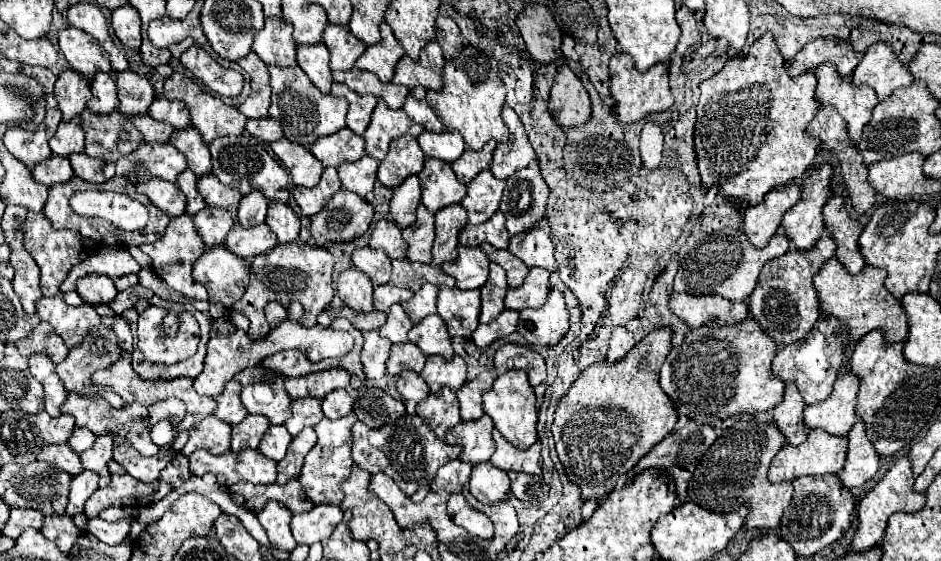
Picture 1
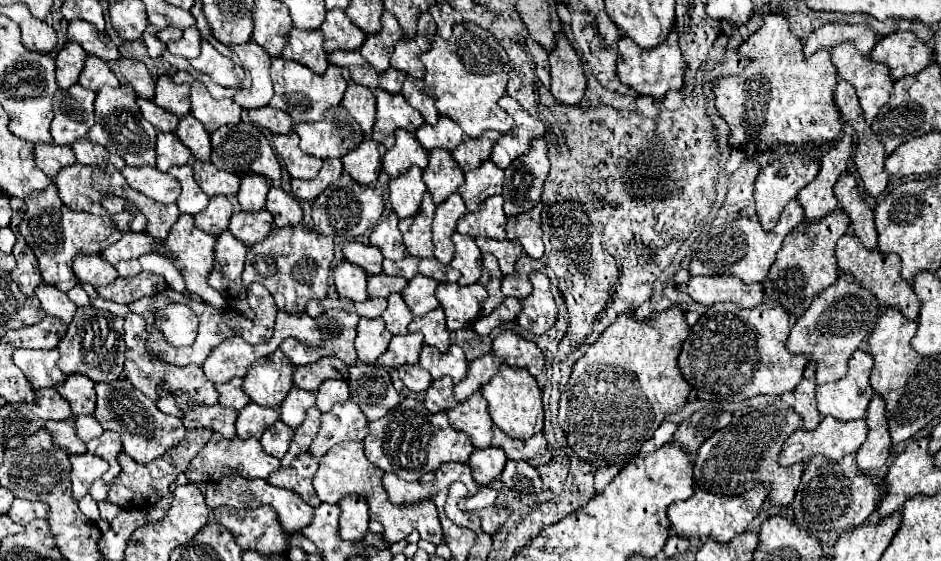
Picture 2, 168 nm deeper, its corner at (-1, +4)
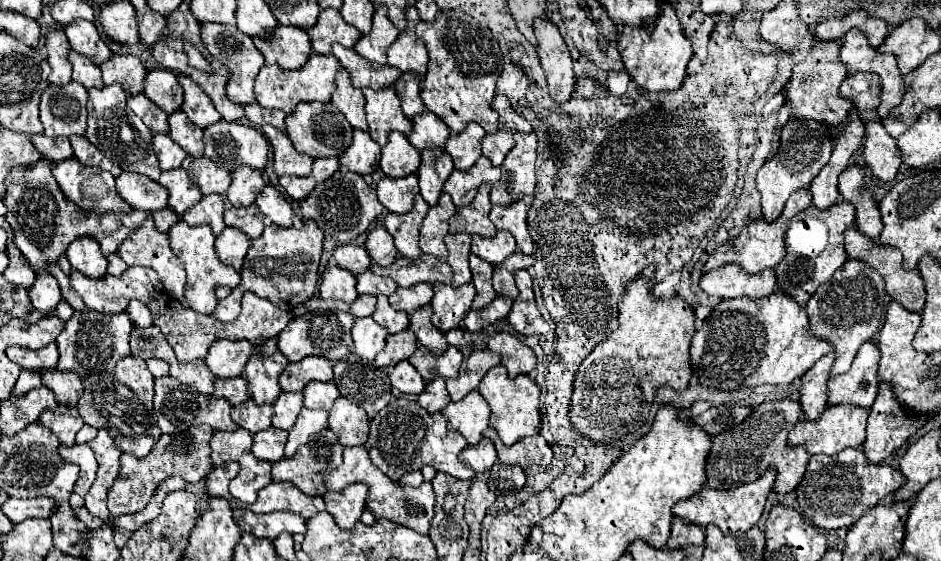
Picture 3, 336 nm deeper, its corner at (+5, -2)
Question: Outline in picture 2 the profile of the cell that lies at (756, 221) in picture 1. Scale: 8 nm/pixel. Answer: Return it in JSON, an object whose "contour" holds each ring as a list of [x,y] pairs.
{"contour":[[[786,153],[778,159],[774,159],[766,169],[762,169],[758,173],[758,191],[756,191],[756,207],[758,207],[758,217],[762,227],[768,231],[772,231],[772,227],[776,227],[782,209],[786,207],[786,203],[798,195],[798,191],[808,185],[810,181],[814,181],[814,177],[820,171],[820,161],[816,161],[816,157],[804,157],[802,153]]]}

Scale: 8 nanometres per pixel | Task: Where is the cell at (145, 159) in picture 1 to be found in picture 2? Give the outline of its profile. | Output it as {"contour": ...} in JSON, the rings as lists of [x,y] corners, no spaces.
{"contour":[[[158,133],[156,155],[158,155],[156,169],[160,169],[162,173],[166,173],[174,165],[186,165],[190,161],[188,147],[184,147],[174,133]]]}

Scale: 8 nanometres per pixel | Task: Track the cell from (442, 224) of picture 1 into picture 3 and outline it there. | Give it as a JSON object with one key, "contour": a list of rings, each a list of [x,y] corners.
{"contour":[[[442,195],[438,205],[430,207],[422,229],[420,229],[420,249],[424,253],[430,253],[438,257],[440,261],[446,261],[448,251],[444,245],[444,237],[448,235],[448,219],[456,213],[456,207],[450,199],[450,195]]]}

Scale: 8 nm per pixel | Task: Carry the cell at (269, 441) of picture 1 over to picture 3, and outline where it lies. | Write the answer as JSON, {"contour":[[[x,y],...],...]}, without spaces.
{"contour":[[[270,427],[266,431],[258,431],[254,435],[254,443],[252,443],[252,453],[256,459],[264,459],[270,463],[276,463],[282,459],[284,455],[284,445],[288,439],[288,431]]]}

